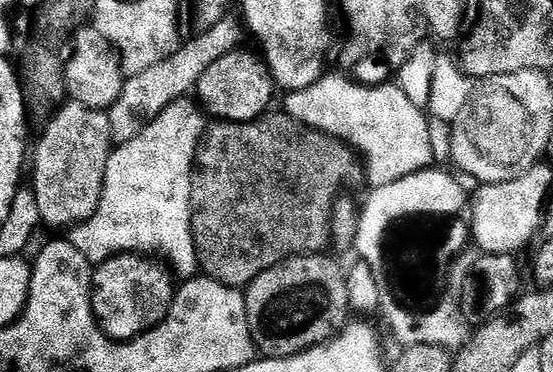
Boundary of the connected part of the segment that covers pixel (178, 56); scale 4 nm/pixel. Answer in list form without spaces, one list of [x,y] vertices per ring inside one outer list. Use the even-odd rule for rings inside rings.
[[[227,17],[219,21],[219,25],[211,25],[211,29],[194,34],[194,39],[186,43],[184,40],[163,61],[142,71],[133,71],[126,78],[119,97],[107,111],[114,144],[120,145],[139,137],[146,125],[154,123],[172,103],[186,98],[196,88],[199,77],[203,77],[219,57],[227,57],[227,53],[242,46],[243,23],[240,18],[233,18]]]

